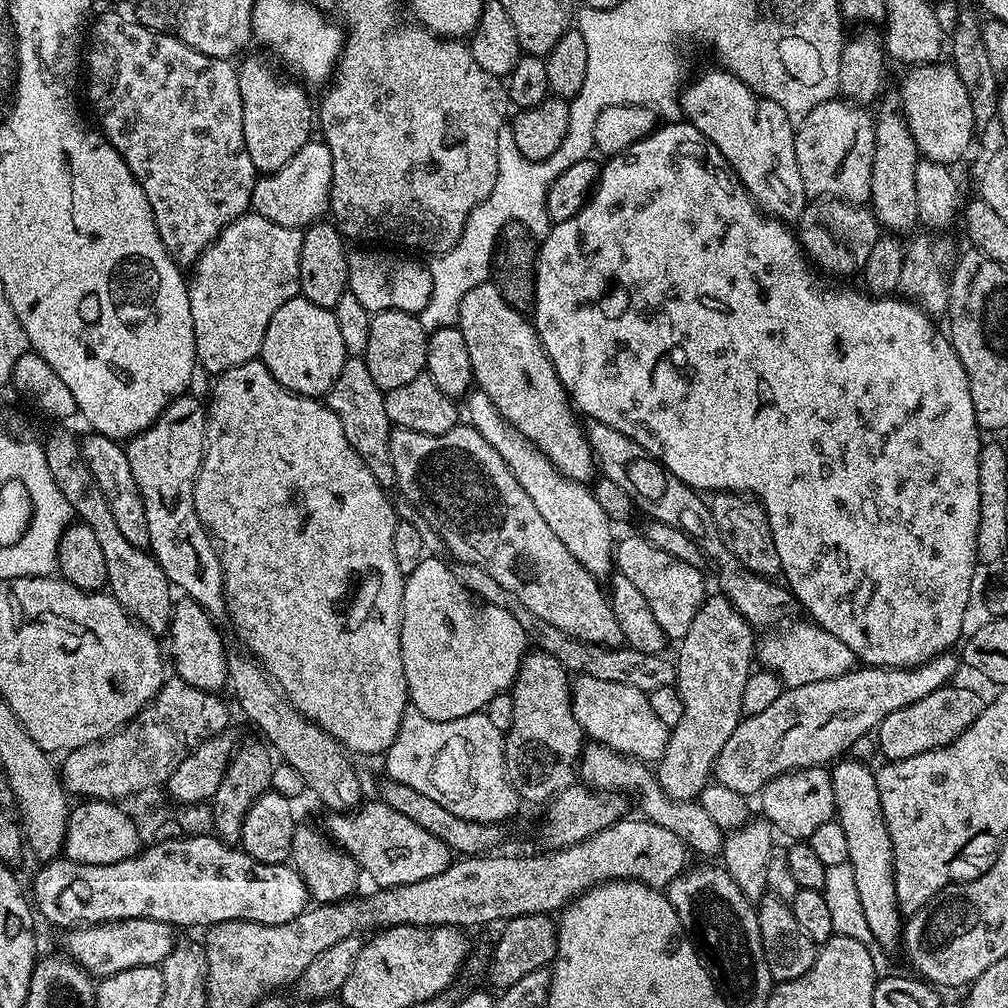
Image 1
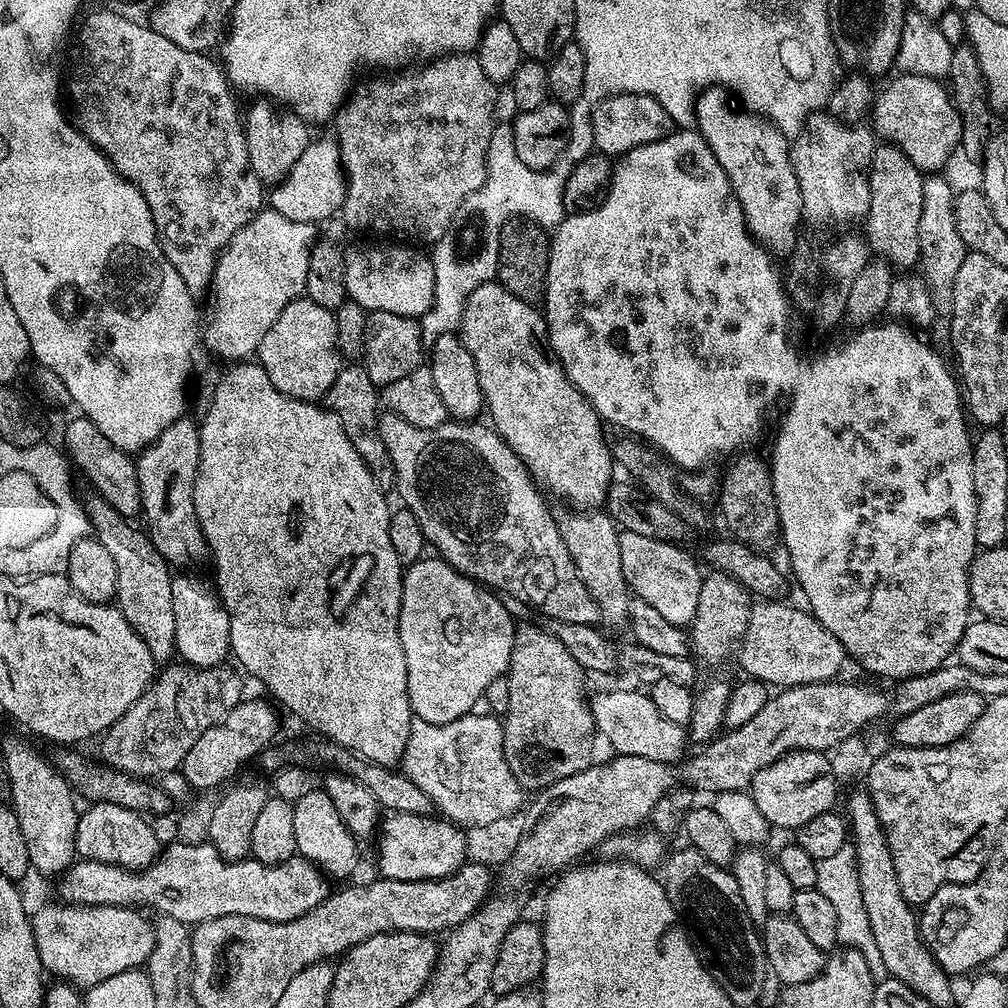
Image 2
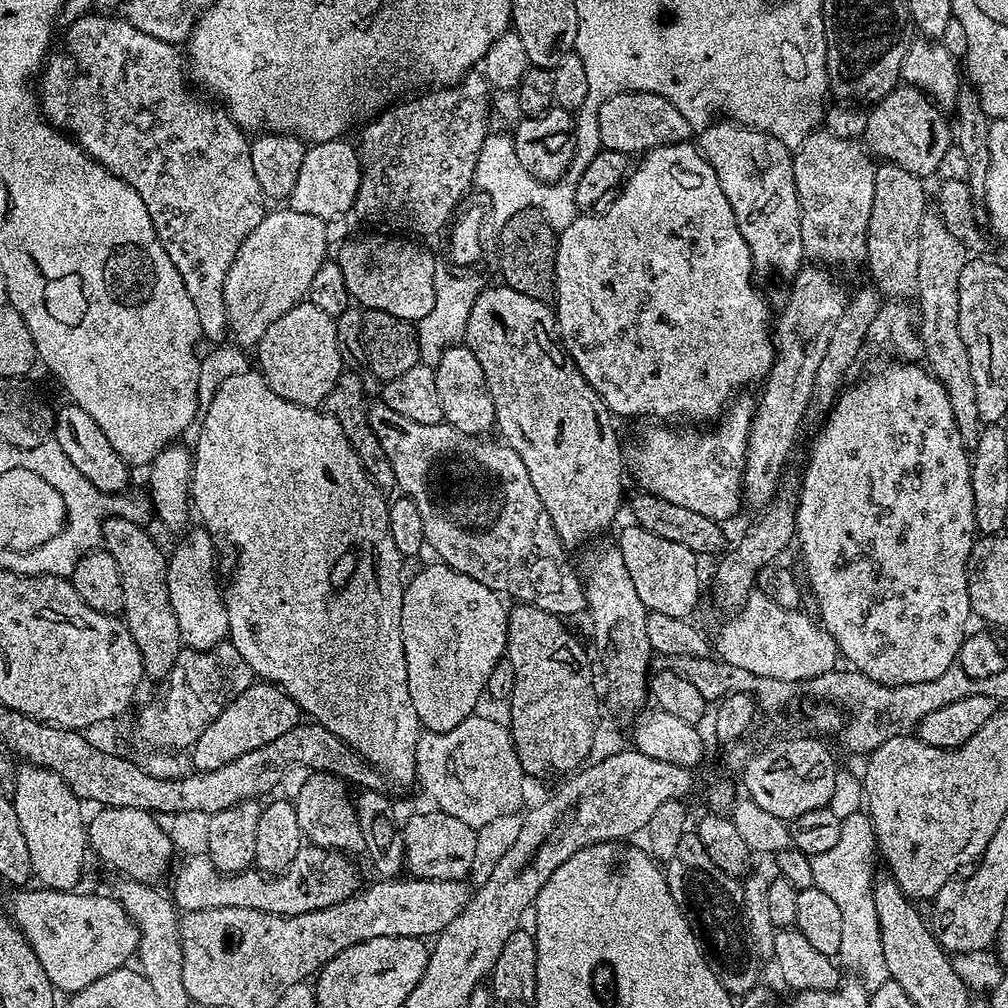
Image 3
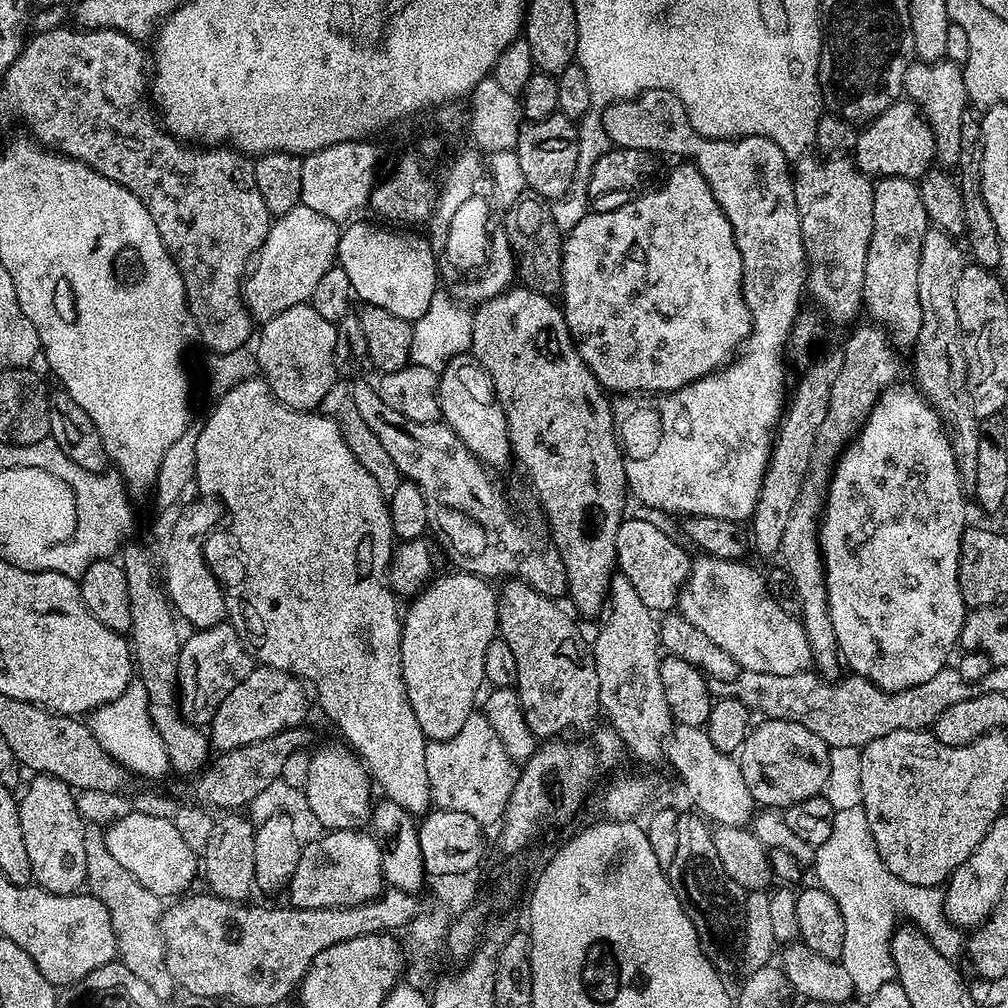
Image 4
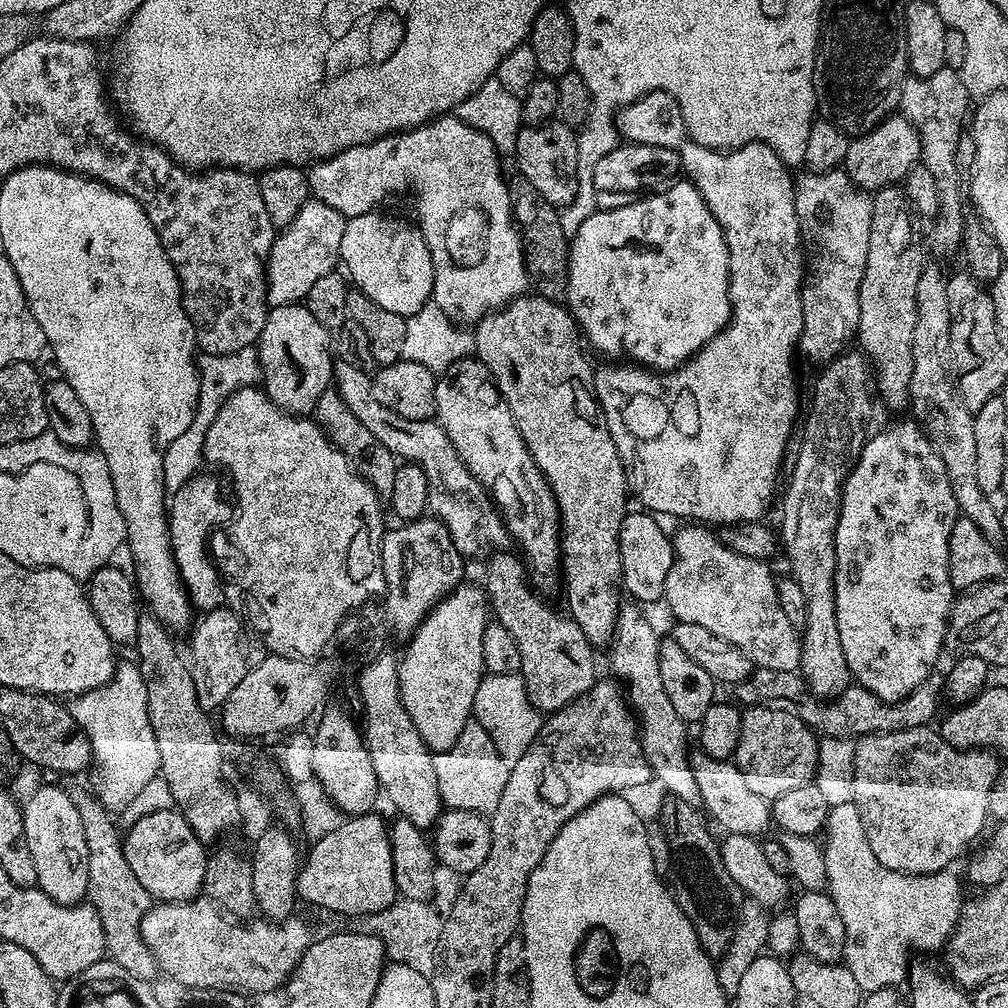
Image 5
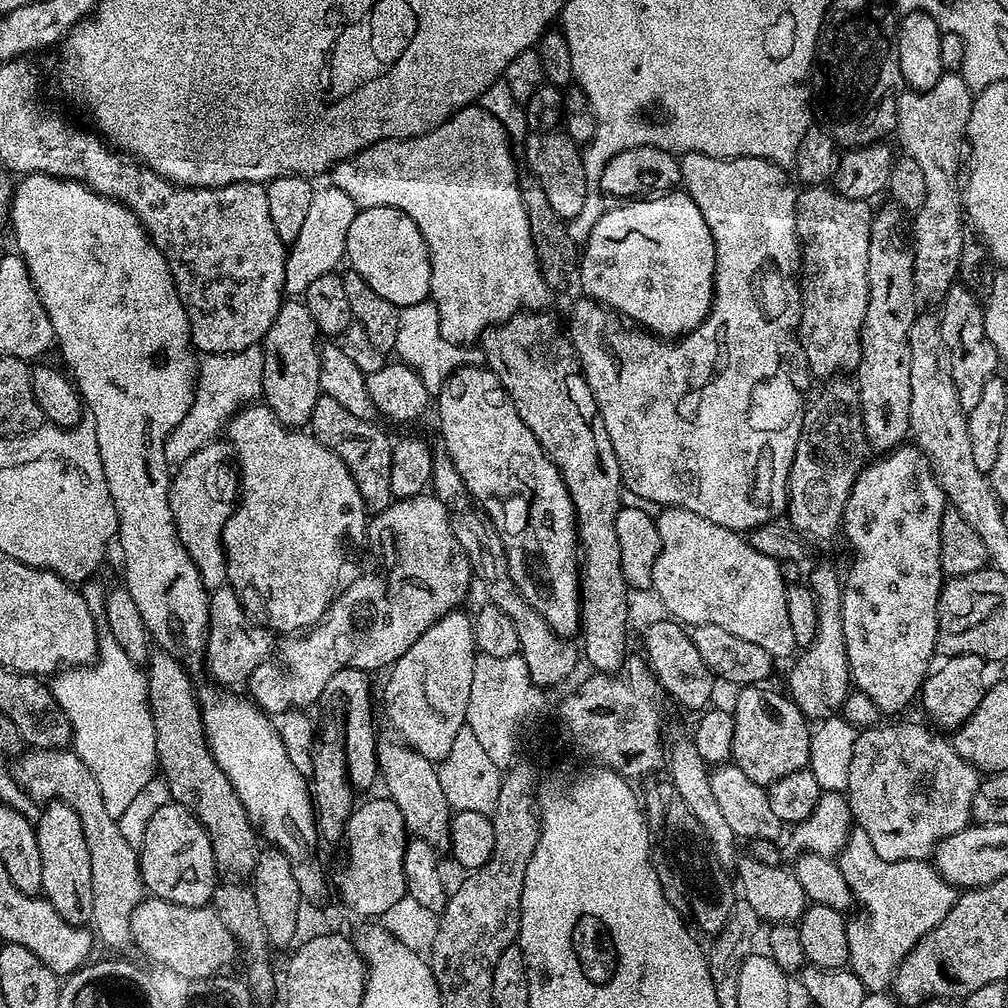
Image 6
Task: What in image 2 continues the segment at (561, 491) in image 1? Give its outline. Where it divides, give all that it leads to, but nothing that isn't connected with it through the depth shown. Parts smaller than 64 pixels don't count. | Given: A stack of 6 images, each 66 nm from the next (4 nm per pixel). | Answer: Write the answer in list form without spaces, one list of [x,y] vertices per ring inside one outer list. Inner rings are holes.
[[[603,510],[564,511],[568,512],[555,513],[556,525],[562,534],[562,542],[566,542],[566,550],[570,550],[570,558],[574,558],[578,578],[582,578],[586,590],[590,590],[590,598],[598,602],[601,621],[609,620],[612,624],[623,625],[628,619],[630,589],[626,582],[626,574],[622,574],[617,521],[611,520],[608,513]]]

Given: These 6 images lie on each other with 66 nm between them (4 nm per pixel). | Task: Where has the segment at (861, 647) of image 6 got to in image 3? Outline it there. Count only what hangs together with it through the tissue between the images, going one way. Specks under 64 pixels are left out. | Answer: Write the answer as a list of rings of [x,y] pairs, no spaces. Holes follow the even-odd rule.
[[[888,362],[885,368],[880,368],[877,372],[869,374],[865,380],[857,382],[853,388],[845,387],[840,392],[835,404],[832,405],[827,413],[824,425],[820,428],[820,433],[812,440],[812,449],[808,452],[808,465],[804,468],[804,477],[798,483],[798,503],[796,505],[796,540],[798,548],[800,544],[800,552],[804,555],[804,572],[806,584],[812,587],[812,592],[816,595],[816,604],[820,607],[820,617],[824,631],[832,635],[832,641],[836,644],[839,655],[849,660],[851,667],[855,671],[862,673],[866,678],[870,678],[879,684],[886,686],[906,686],[914,682],[931,682],[933,678],[938,678],[942,674],[946,674],[946,670],[950,670],[957,663],[960,647],[966,635],[964,627],[968,624],[968,616],[973,615],[970,606],[970,594],[968,593],[968,559],[970,558],[970,550],[972,549],[973,540],[977,539],[976,519],[974,518],[974,490],[972,489],[972,461],[970,459],[969,449],[964,443],[962,434],[958,430],[958,422],[954,422],[954,410],[950,410],[950,398],[946,394],[946,390],[942,386],[942,382],[938,382],[935,376],[928,371],[927,367],[921,366],[916,362]]]

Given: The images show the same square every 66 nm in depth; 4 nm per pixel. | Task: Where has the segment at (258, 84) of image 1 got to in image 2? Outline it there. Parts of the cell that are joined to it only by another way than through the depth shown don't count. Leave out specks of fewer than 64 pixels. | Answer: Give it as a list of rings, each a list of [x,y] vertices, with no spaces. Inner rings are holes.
[[[256,102],[252,109],[247,109],[243,117],[246,134],[246,150],[250,158],[250,166],[254,174],[265,186],[281,184],[290,170],[294,170],[294,162],[302,158],[302,150],[310,142],[309,125],[295,112],[285,110],[272,102]]]

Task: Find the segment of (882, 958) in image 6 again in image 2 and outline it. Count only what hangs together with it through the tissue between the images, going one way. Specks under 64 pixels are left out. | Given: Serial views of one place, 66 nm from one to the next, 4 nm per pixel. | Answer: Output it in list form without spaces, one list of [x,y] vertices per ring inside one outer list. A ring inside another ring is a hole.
[[[850,844],[844,845],[842,850],[838,850],[833,857],[817,861],[817,866],[816,888],[820,893],[825,894],[834,910],[837,911],[840,944],[857,949],[862,954],[870,969],[873,981],[879,982],[887,979],[889,977],[888,971],[885,968],[885,963],[882,962],[882,954],[879,953],[878,946],[875,943],[870,920],[866,915],[865,903],[862,902],[861,886],[858,882],[856,851]]]

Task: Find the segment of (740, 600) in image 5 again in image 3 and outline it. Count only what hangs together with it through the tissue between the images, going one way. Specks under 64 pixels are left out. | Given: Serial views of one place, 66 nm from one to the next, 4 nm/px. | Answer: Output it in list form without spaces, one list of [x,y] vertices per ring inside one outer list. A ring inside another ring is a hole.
[[[759,594],[749,595],[748,600],[742,607],[735,613],[736,616],[733,620],[728,620],[720,628],[720,641],[715,641],[714,652],[717,657],[723,663],[729,664],[730,666],[738,666],[741,670],[750,670],[750,674],[762,674],[762,678],[782,678],[782,682],[800,682],[801,680],[809,680],[814,678],[818,674],[826,674],[827,672],[833,671],[837,667],[836,660],[838,661],[838,649],[836,644],[832,641],[832,635],[829,632],[824,631],[823,627],[817,621],[812,621],[810,617],[804,613],[804,610],[793,610],[791,608],[783,608],[778,606],[778,602],[770,602],[770,598]]]

